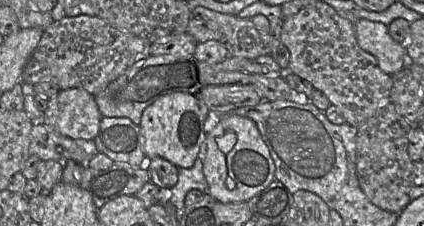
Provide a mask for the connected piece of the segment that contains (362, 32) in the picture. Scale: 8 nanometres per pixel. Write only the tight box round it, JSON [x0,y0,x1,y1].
[354,19,407,75]

